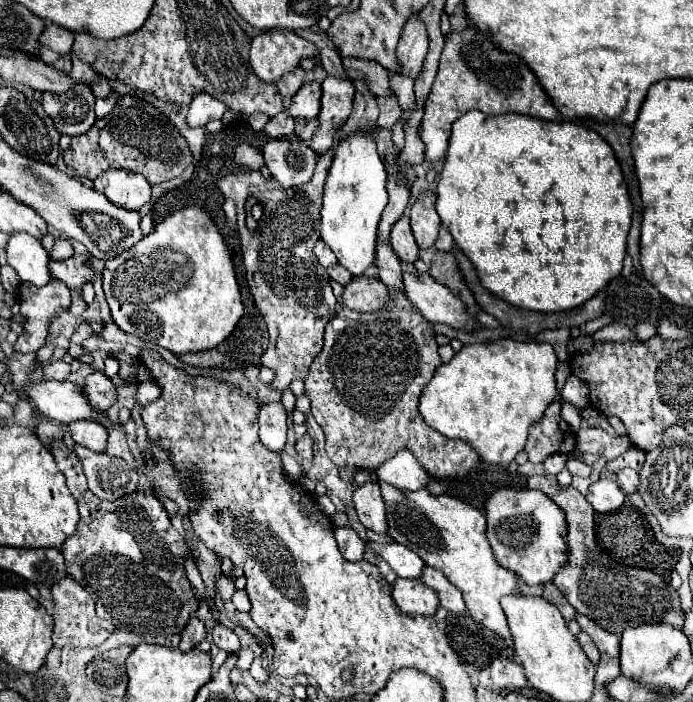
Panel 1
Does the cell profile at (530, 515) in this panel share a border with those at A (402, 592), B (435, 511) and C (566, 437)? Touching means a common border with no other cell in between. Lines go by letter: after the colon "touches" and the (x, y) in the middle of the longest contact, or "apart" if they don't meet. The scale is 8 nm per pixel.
A: apart
B: touches (492, 551)
C: apart

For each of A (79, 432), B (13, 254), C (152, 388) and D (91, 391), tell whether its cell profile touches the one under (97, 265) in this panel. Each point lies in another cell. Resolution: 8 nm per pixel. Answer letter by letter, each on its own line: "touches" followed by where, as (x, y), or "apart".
A: apart
B: touches (49, 268)
C: apart
D: apart

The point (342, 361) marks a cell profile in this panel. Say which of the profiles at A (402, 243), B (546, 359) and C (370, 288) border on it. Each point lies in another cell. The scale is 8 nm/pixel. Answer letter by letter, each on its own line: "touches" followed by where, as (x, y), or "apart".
A: touches (391, 244)
B: touches (437, 430)
C: touches (362, 311)

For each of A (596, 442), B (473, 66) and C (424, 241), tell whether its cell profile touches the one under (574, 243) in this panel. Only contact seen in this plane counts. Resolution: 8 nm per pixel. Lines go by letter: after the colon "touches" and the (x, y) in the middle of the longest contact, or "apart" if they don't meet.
A: apart
B: touches (491, 115)
C: touches (435, 206)

